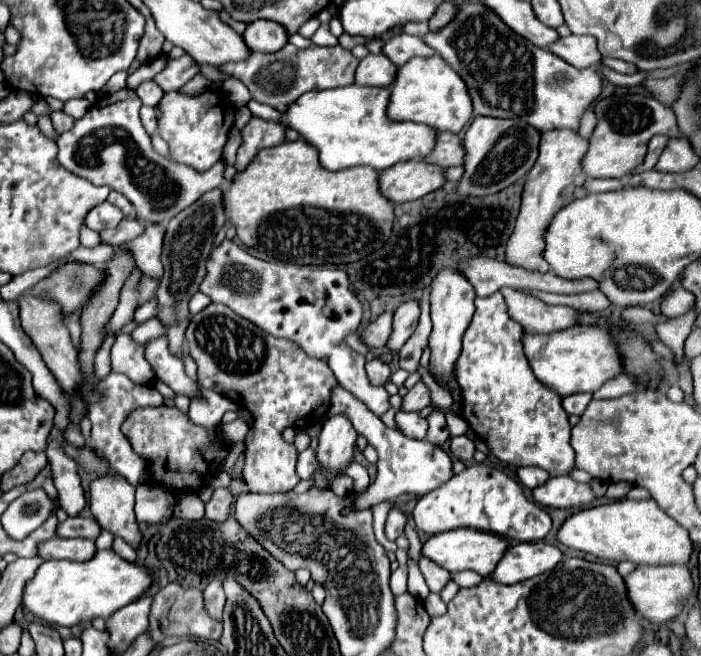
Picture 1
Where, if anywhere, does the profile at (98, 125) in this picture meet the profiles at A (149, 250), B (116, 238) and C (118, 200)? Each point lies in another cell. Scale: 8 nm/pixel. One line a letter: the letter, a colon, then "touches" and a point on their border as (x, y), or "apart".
A: touches (156, 224)
B: touches (139, 220)
C: touches (126, 198)

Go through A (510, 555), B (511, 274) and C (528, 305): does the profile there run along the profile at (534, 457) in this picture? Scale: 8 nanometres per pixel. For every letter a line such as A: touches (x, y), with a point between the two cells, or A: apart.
A: apart
B: touches (488, 295)
C: touches (509, 312)

